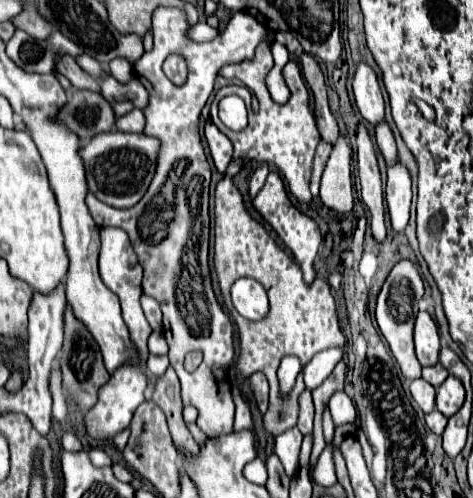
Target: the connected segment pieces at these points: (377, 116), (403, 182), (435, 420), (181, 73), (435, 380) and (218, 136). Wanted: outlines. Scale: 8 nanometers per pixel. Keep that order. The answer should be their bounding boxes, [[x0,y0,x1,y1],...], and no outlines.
[[353,64,383,124],[385,160,411,232],[425,410,447,436],[163,56,187,84],[423,364,449,386],[205,122,233,174]]

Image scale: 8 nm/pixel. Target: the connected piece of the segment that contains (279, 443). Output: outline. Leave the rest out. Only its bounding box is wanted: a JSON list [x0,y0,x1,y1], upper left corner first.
[275,426,303,476]

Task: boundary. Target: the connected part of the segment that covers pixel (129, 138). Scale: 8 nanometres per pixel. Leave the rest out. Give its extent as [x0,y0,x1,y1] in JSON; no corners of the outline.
[81,130,159,208]

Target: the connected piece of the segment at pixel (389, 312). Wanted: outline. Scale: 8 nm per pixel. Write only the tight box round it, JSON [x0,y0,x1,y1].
[375,260,425,380]

